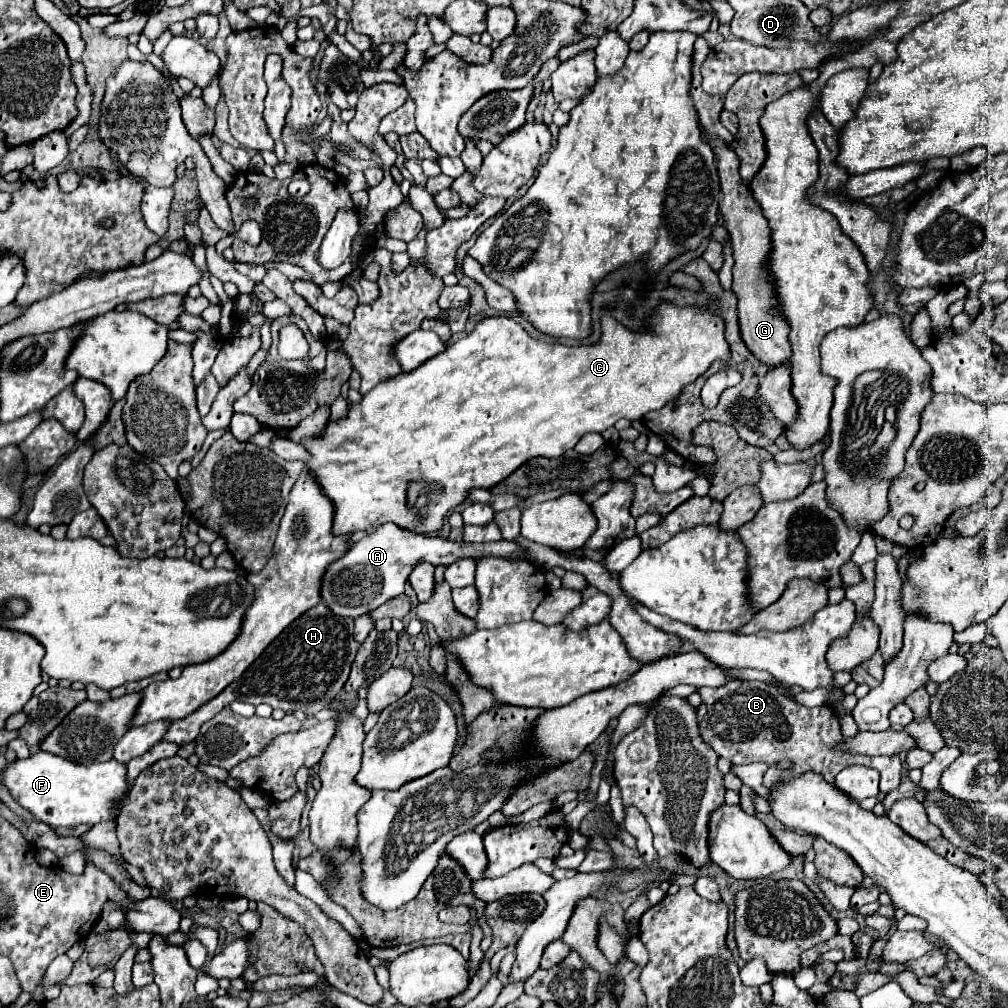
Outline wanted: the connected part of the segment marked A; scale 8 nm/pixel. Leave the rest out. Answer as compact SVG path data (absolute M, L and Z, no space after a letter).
M384 523L370 535L362 537L358 543L348 549L342 559L332 563L324 577L320 595L326 607L340 617L360 617L372 613L386 601L392 601L404 593L404 581L412 573L412 569L428 561L432 565L450 565L460 557L504 557L504 559L528 559L524 549L514 541L496 541L496 543L452 543L442 537L428 537L428 535L410 535L410 531L396 527L394 523Z

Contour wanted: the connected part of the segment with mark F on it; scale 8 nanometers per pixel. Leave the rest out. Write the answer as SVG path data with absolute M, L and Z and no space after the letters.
M38 751L30 755L28 759L16 759L14 763L8 763L2 771L2 785L8 789L8 793L14 797L14 801L30 811L36 821L42 821L50 827L76 827L80 823L96 825L100 821L112 821L112 805L122 799L126 789L126 765L118 761L106 761L106 763L94 763L90 767L82 767L78 763L70 763L68 759L62 759L58 755L50 755L48 751Z

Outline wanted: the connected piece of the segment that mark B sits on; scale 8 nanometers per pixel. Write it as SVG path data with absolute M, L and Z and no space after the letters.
M730 681L726 687L702 687L702 705L698 711L698 727L704 741L724 759L734 765L740 763L766 763L768 771L764 773L764 787L776 789L782 783L782 773L776 769L776 761L782 757L794 763L794 769L788 771L792 777L804 775L808 771L818 773L824 781L834 783L838 771L850 765L872 767L880 773L882 793L894 791L901 781L901 761L894 756L866 756L850 753L844 749L834 749L842 743L842 733L838 717L832 707L814 707L808 709L788 699L784 693L762 681Z

